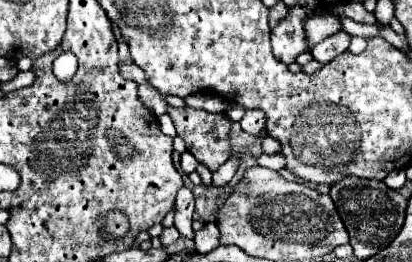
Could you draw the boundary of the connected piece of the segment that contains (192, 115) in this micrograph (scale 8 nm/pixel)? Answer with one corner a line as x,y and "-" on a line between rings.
168,108
176,132
184,138
188,152
196,156
208,170
218,170
230,156
228,130
230,120
222,114
210,114
194,108

